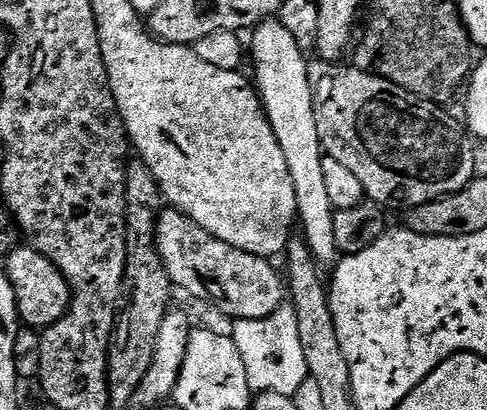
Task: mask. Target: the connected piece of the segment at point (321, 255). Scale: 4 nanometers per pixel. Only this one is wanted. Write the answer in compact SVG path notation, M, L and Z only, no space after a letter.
M277 18L265 19L252 32L254 40L248 43L248 51L254 54L253 82L256 84L258 98L266 111L268 121L276 133L276 141L280 141L280 149L284 149L284 161L288 161L288 173L292 173L292 181L296 185L296 205L298 206L297 222L300 224L301 234L314 254L314 261L319 265L337 264L340 252L336 245L336 229L334 228L334 206L328 197L328 185L324 181L324 152L322 142L316 133L316 113L314 112L314 88L310 81L308 59L305 59L304 49L296 45L296 37L284 29Z

